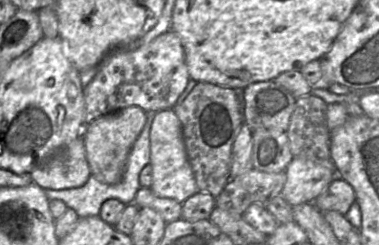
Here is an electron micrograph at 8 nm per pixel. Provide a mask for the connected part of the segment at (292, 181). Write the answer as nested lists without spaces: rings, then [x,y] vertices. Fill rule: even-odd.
[[[293,157],[286,170],[286,182],[280,196],[291,206],[313,202],[337,176],[335,167],[325,167],[313,160]]]

